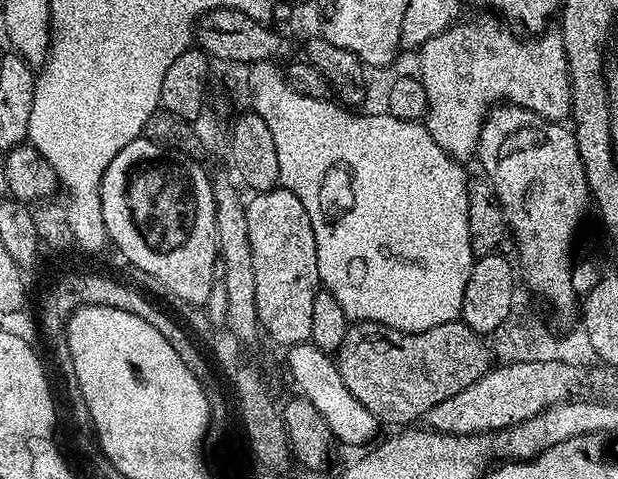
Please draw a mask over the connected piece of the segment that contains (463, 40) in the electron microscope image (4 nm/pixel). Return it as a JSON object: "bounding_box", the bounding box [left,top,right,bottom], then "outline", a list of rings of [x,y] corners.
{"bounding_box":[418,16,572,160],"outline":[[[476,16],[480,18],[472,18],[469,22],[465,20],[457,21],[448,27],[438,36],[434,36],[430,40],[426,40],[426,44],[419,47],[420,54],[420,71],[418,77],[420,82],[426,88],[426,100],[428,101],[428,112],[426,115],[426,125],[430,136],[434,136],[434,144],[438,144],[438,148],[442,148],[450,157],[457,160],[465,160],[477,153],[480,148],[480,137],[482,136],[482,128],[484,122],[488,119],[488,111],[497,104],[507,104],[509,106],[521,106],[527,110],[532,110],[535,114],[540,114],[543,118],[549,120],[564,120],[572,113],[572,81],[570,80],[570,72],[568,71],[568,61],[566,60],[566,48],[562,36],[558,32],[541,32],[535,36],[520,36],[524,38],[515,38],[511,34],[513,31],[499,17],[496,16]]]}

